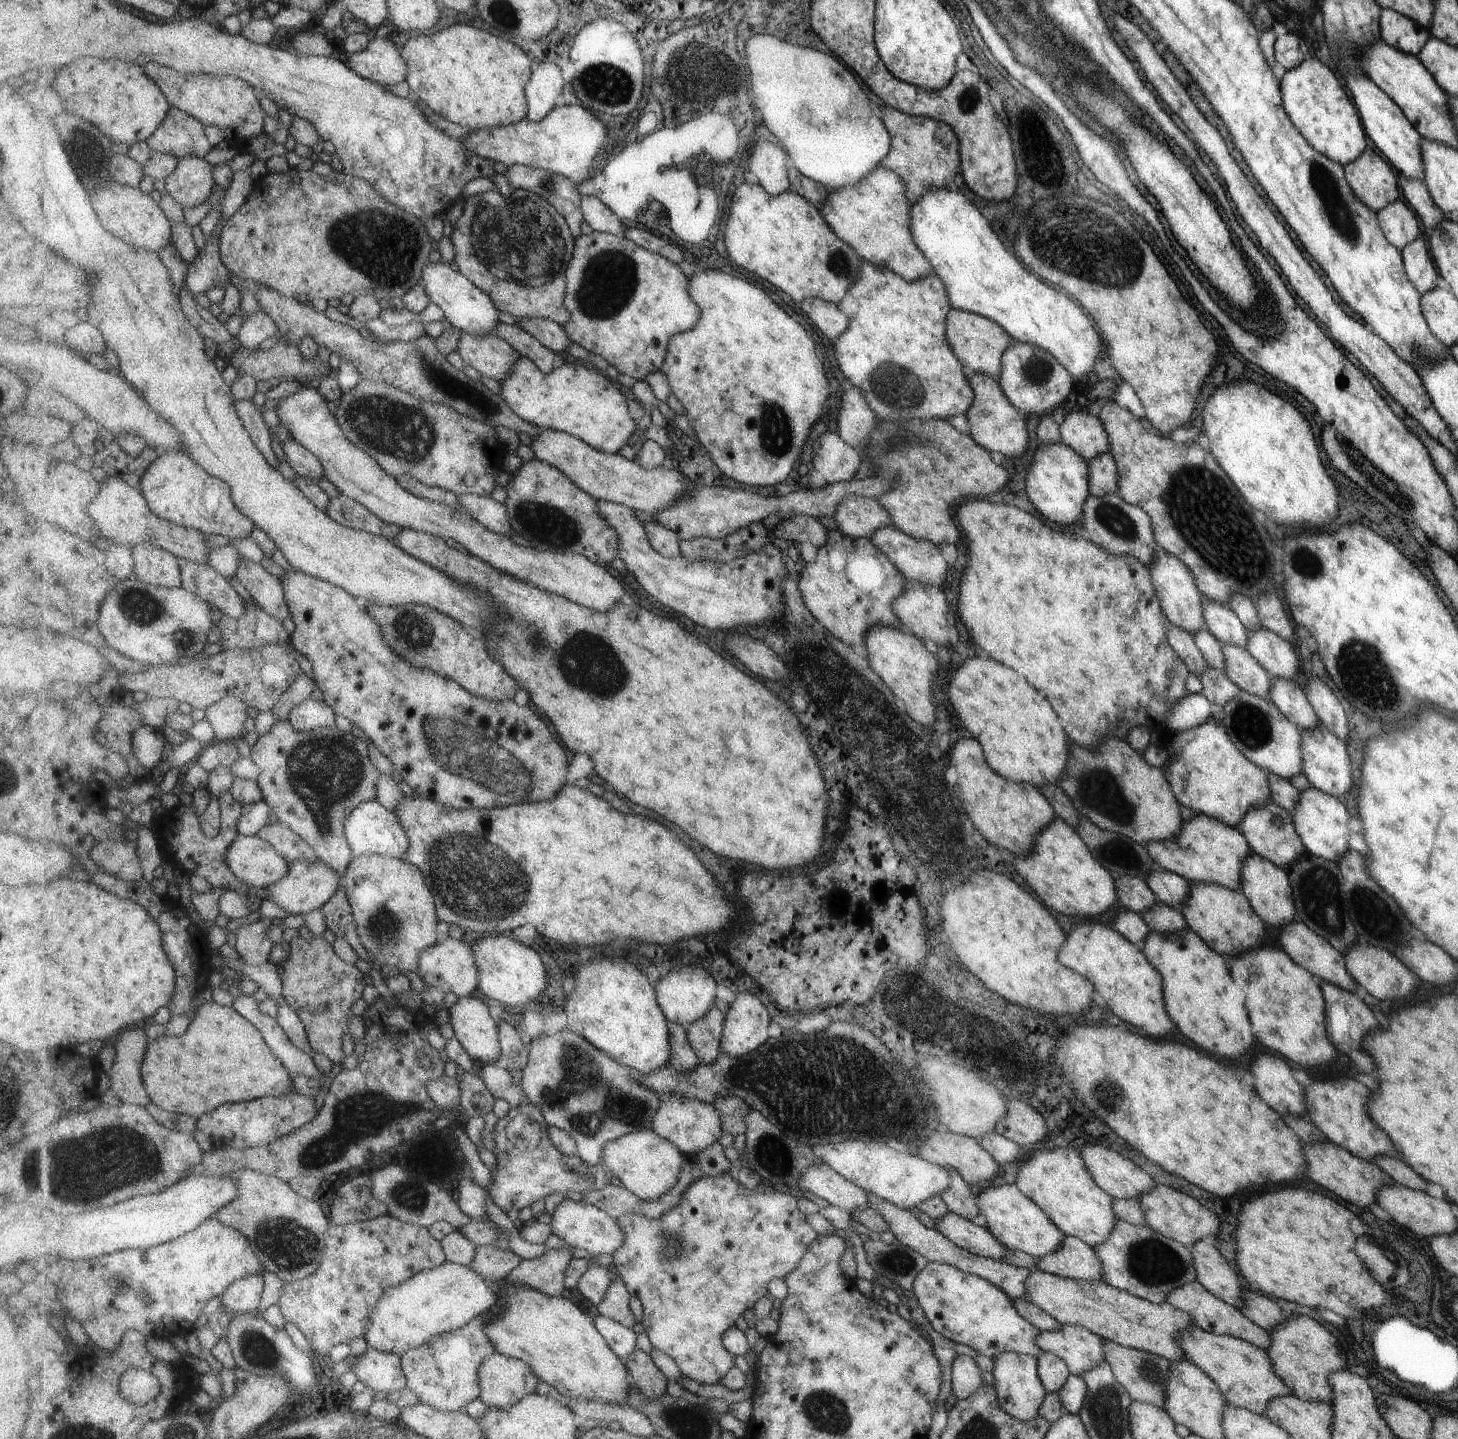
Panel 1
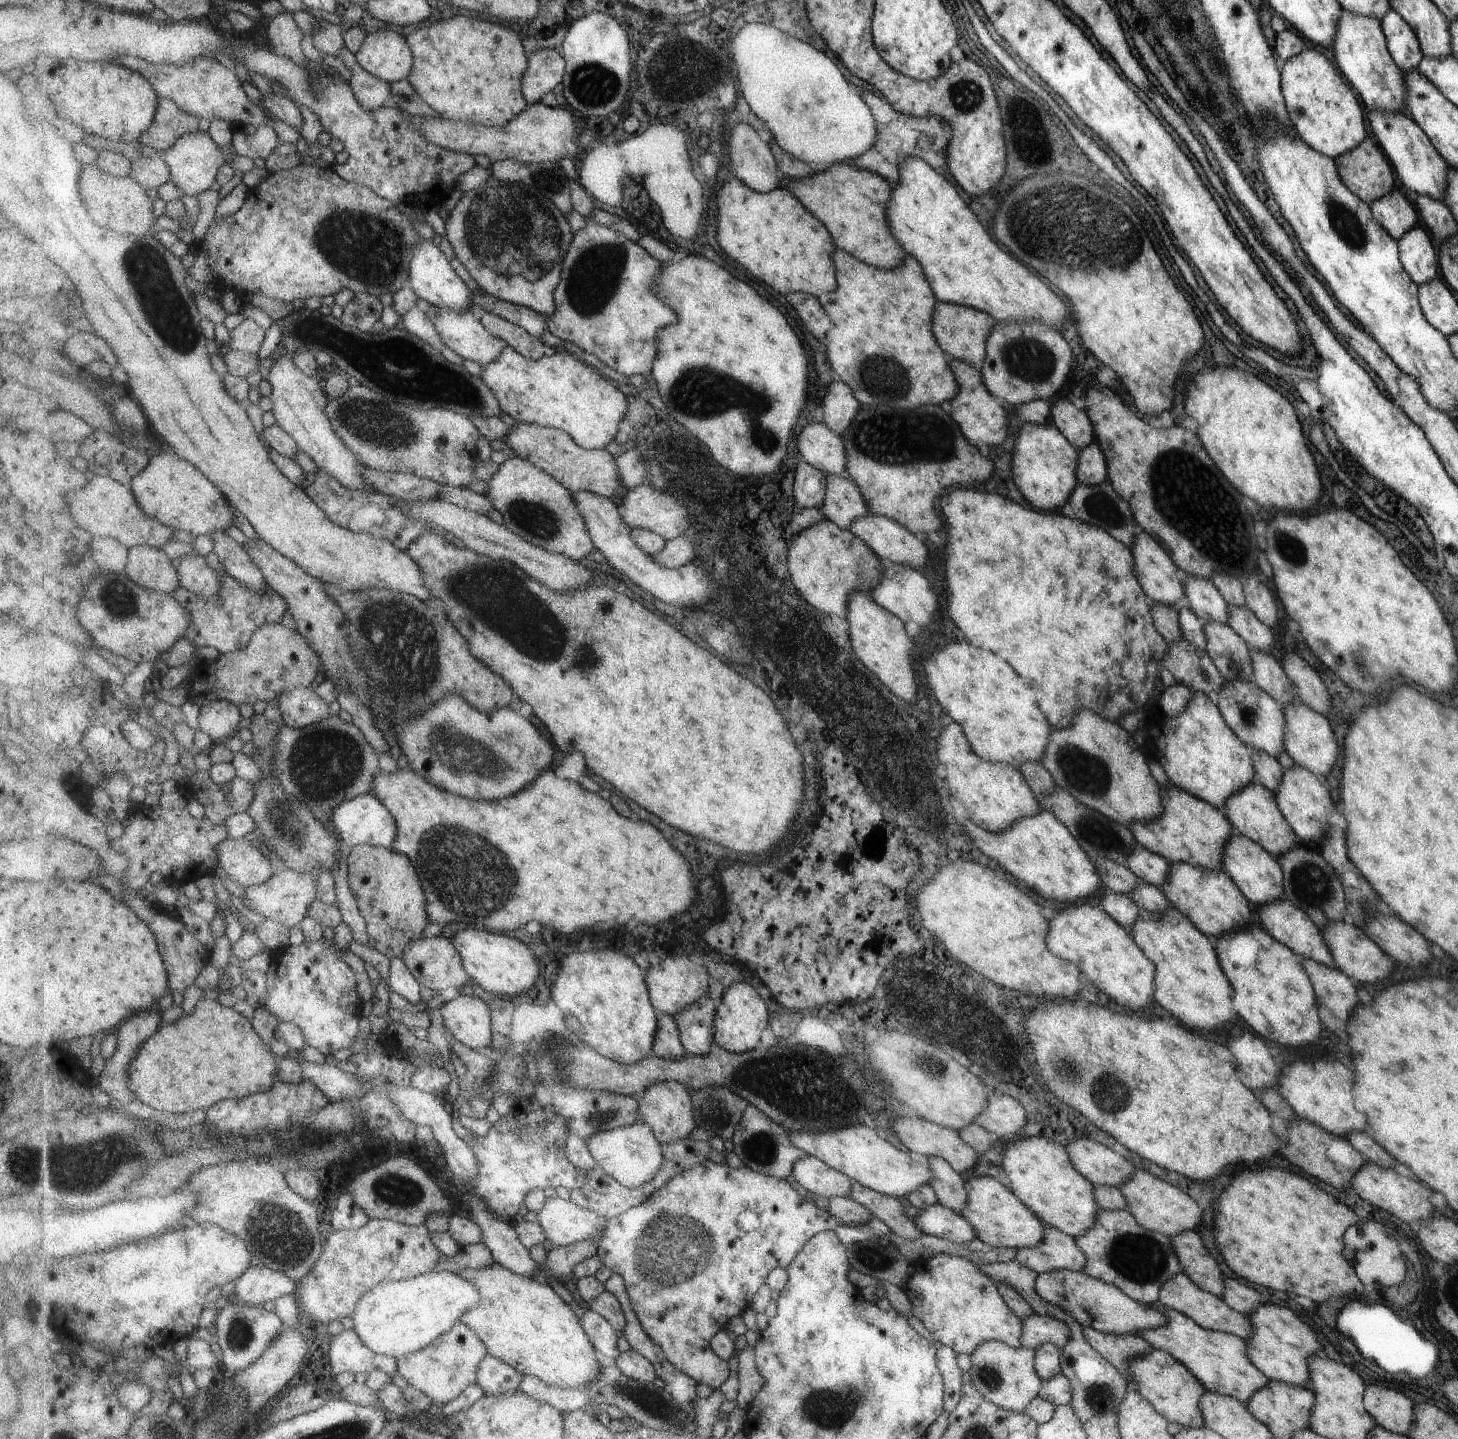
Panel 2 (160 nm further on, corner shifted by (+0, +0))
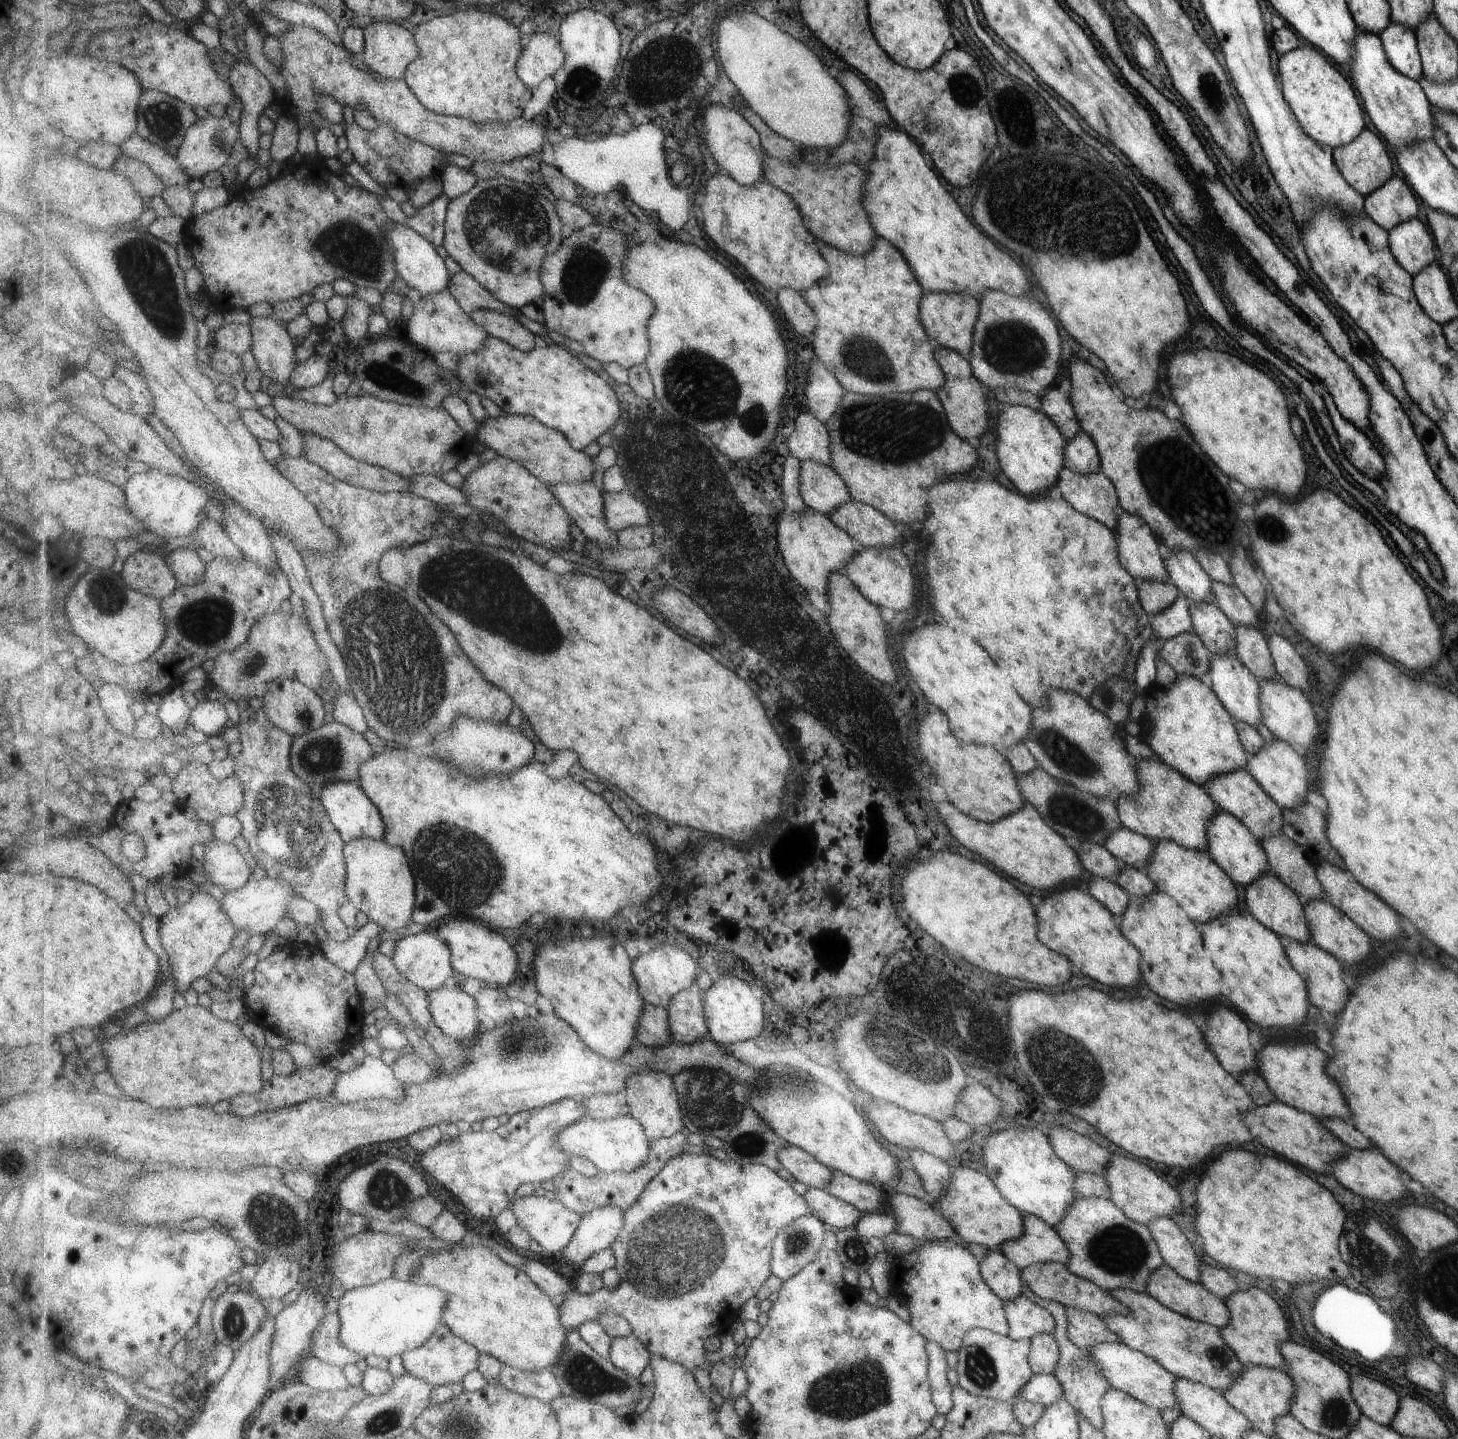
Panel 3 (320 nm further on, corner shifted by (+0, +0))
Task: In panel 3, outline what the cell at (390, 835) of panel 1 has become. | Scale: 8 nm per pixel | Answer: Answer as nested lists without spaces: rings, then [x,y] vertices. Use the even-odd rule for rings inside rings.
[[[339,782],[327,784],[321,796],[324,808],[331,814],[331,821],[335,824],[338,832],[346,843],[353,842],[359,838],[373,838],[374,840],[384,839],[385,820],[377,804],[362,790],[359,782]]]

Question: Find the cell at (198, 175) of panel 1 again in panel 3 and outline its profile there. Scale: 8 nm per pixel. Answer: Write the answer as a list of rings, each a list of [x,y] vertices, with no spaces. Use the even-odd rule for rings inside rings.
[[[207,115],[206,118],[197,120],[191,130],[187,132],[185,141],[181,144],[177,153],[177,162],[179,166],[185,170],[185,174],[190,180],[201,180],[208,172],[221,170],[225,166],[225,162],[229,160],[235,142],[241,138],[239,136],[240,124],[235,124],[227,115],[217,118],[217,116]]]

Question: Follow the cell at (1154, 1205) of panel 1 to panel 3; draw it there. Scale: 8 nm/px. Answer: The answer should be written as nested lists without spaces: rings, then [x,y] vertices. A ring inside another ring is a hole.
[[[1111,1153],[1108,1163],[1102,1168],[1103,1180],[1108,1188],[1108,1199],[1111,1202],[1114,1202],[1122,1212],[1136,1223],[1146,1225],[1150,1223],[1150,1220],[1153,1220],[1157,1217],[1169,1217],[1171,1218],[1172,1214],[1175,1214],[1179,1210],[1179,1194],[1173,1190],[1165,1180],[1161,1180],[1151,1168],[1131,1160],[1131,1158],[1123,1158],[1123,1156]]]

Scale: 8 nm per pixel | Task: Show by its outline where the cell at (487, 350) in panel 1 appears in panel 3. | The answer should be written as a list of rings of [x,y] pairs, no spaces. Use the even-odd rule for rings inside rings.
[[[449,290],[445,292],[437,292],[437,294],[429,294],[427,297],[423,297],[414,304],[413,316],[411,320],[408,320],[408,326],[404,332],[404,335],[408,337],[410,341],[413,341],[423,349],[436,354],[439,352],[451,352],[457,355],[471,354],[471,352],[479,352],[485,348],[487,340],[490,335],[483,325],[477,324],[475,320],[467,314],[459,300],[452,296]],[[427,300],[433,302],[434,310],[427,312],[425,310],[425,303]]]

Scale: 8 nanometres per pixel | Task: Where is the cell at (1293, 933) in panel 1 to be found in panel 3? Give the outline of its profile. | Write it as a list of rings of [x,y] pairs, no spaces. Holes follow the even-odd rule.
[[[1267,872],[1259,878],[1251,881],[1245,888],[1245,904],[1247,911],[1251,913],[1261,924],[1266,925],[1283,941],[1296,940],[1297,942],[1310,942],[1310,929],[1307,923],[1305,906],[1299,900],[1299,896],[1293,892],[1282,880],[1279,880],[1273,872]]]

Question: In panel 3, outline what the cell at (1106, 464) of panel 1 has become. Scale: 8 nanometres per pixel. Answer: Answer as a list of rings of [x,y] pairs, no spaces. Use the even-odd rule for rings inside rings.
[[[1087,433],[1078,434],[1066,440],[1063,449],[1063,467],[1074,473],[1094,473],[1100,470],[1098,449]]]

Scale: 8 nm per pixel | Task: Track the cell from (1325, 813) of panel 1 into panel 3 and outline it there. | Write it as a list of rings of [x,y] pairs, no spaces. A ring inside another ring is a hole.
[[[1273,739],[1269,742],[1264,741],[1262,749],[1257,752],[1246,755],[1245,769],[1262,785],[1262,788],[1274,799],[1280,809],[1290,809],[1301,803],[1307,803],[1305,794],[1308,793],[1309,770],[1305,762],[1301,760],[1301,754],[1297,756],[1291,747],[1287,741]]]

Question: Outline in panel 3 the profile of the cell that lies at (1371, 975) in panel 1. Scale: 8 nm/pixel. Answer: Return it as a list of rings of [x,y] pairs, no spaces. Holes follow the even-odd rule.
[[[1326,899],[1306,902],[1305,913],[1310,929],[1310,941],[1321,950],[1332,954],[1339,962],[1355,964],[1369,954],[1372,948],[1370,936],[1359,930],[1346,913],[1335,908]]]

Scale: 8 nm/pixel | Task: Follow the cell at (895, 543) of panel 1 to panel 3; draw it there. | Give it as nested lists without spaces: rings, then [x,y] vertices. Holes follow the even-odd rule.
[[[859,501],[844,502],[830,515],[858,546],[891,547],[899,545],[900,538],[895,530],[895,523],[878,509]]]

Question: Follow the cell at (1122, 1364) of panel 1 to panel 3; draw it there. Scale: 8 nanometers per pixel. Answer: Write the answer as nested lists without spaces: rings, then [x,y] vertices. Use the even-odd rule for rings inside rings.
[[[1064,1307],[1064,1313],[1067,1319],[1066,1337],[1078,1348],[1088,1351],[1095,1344],[1119,1343],[1118,1336],[1115,1336],[1095,1313],[1075,1307]]]

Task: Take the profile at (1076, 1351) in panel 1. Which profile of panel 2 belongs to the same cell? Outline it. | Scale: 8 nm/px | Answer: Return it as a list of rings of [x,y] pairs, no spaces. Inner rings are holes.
[[[1031,1313],[1021,1318],[1022,1334],[1019,1335],[1021,1347],[1034,1349],[1043,1343],[1054,1344],[1060,1348],[1067,1342],[1070,1328],[1059,1319],[1045,1314]]]

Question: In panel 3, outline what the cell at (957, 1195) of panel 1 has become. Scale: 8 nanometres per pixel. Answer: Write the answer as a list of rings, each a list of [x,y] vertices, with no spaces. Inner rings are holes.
[[[920,1149],[909,1151],[908,1155],[912,1169],[918,1174],[922,1188],[928,1194],[925,1200],[935,1202],[941,1194],[945,1194],[947,1186],[951,1184],[953,1178],[951,1168],[945,1161]]]

